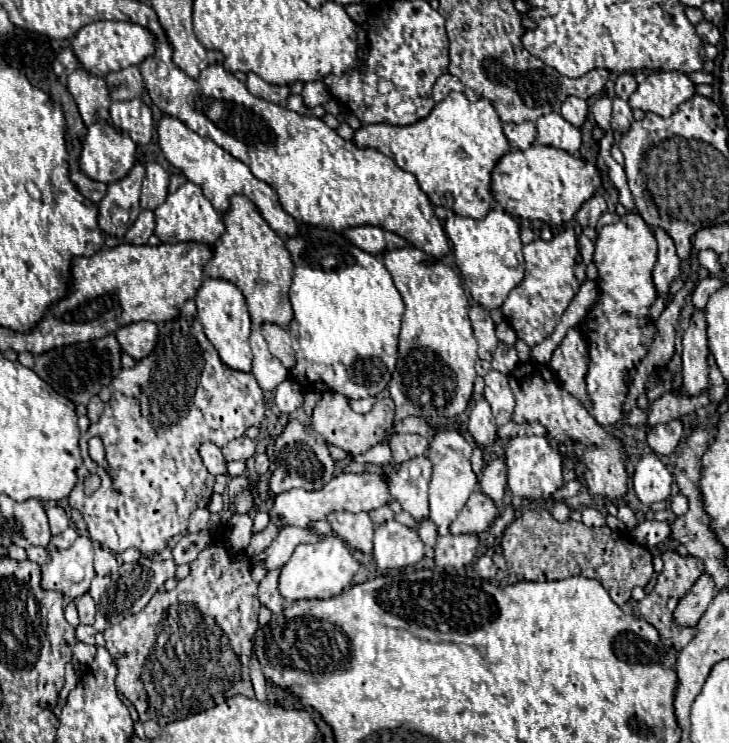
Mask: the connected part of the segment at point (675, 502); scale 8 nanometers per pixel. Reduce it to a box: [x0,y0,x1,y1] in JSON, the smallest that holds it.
[671,494,689,516]

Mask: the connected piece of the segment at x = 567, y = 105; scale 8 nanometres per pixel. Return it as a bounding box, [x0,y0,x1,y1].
[561,96,587,128]

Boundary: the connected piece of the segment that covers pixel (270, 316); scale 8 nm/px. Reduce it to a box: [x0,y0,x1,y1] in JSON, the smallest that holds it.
[205,194,293,330]

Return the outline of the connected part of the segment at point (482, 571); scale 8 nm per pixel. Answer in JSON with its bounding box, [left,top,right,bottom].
[475,554,497,580]

